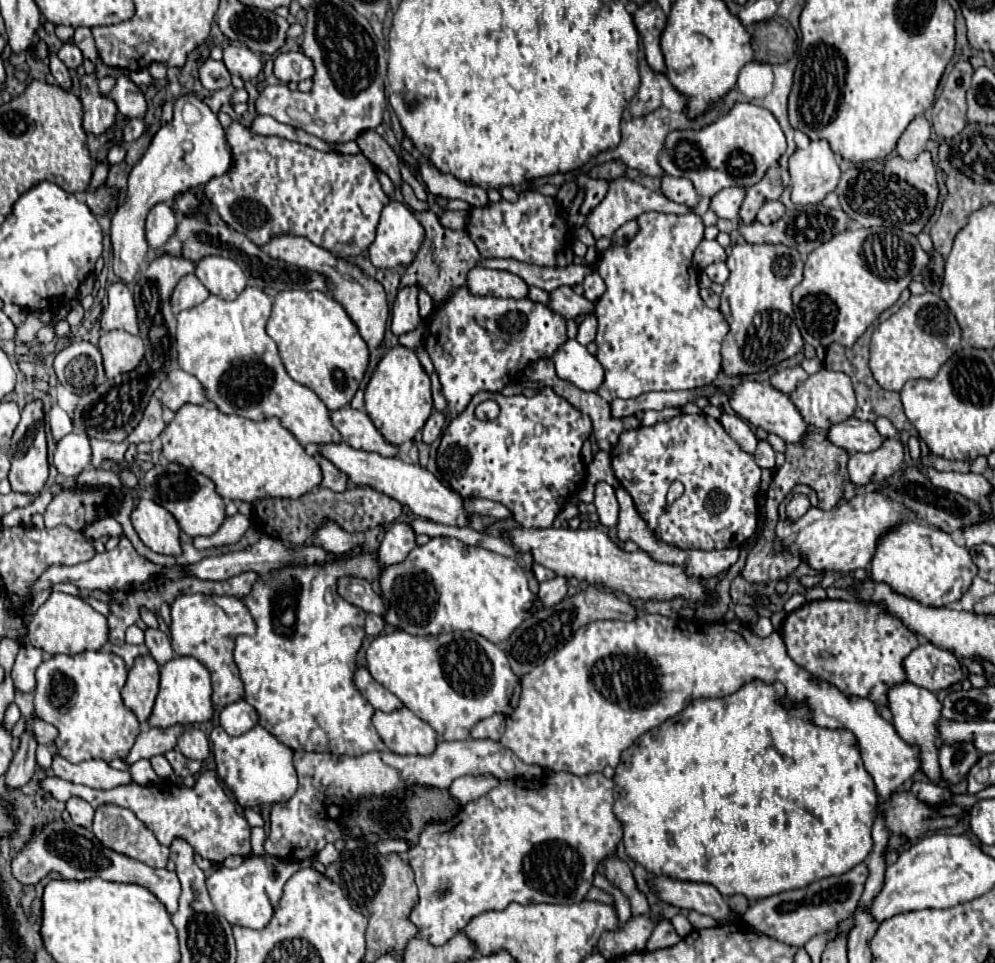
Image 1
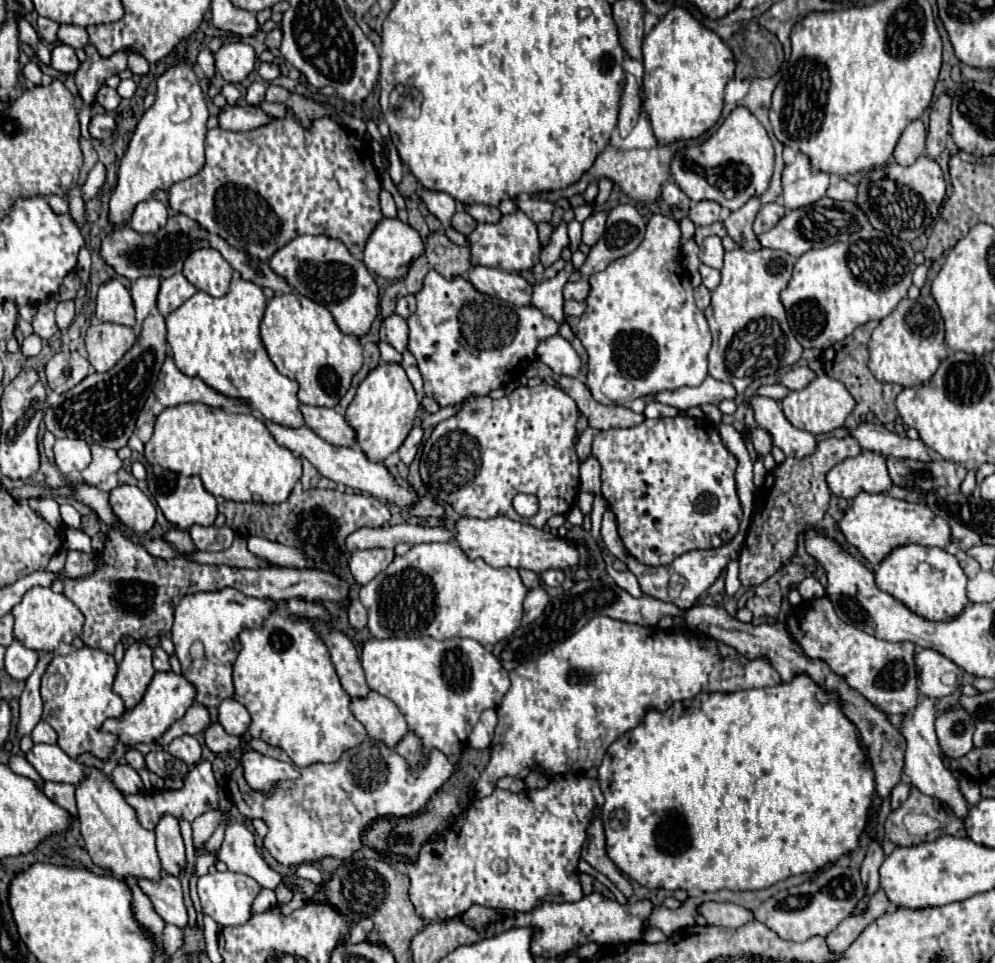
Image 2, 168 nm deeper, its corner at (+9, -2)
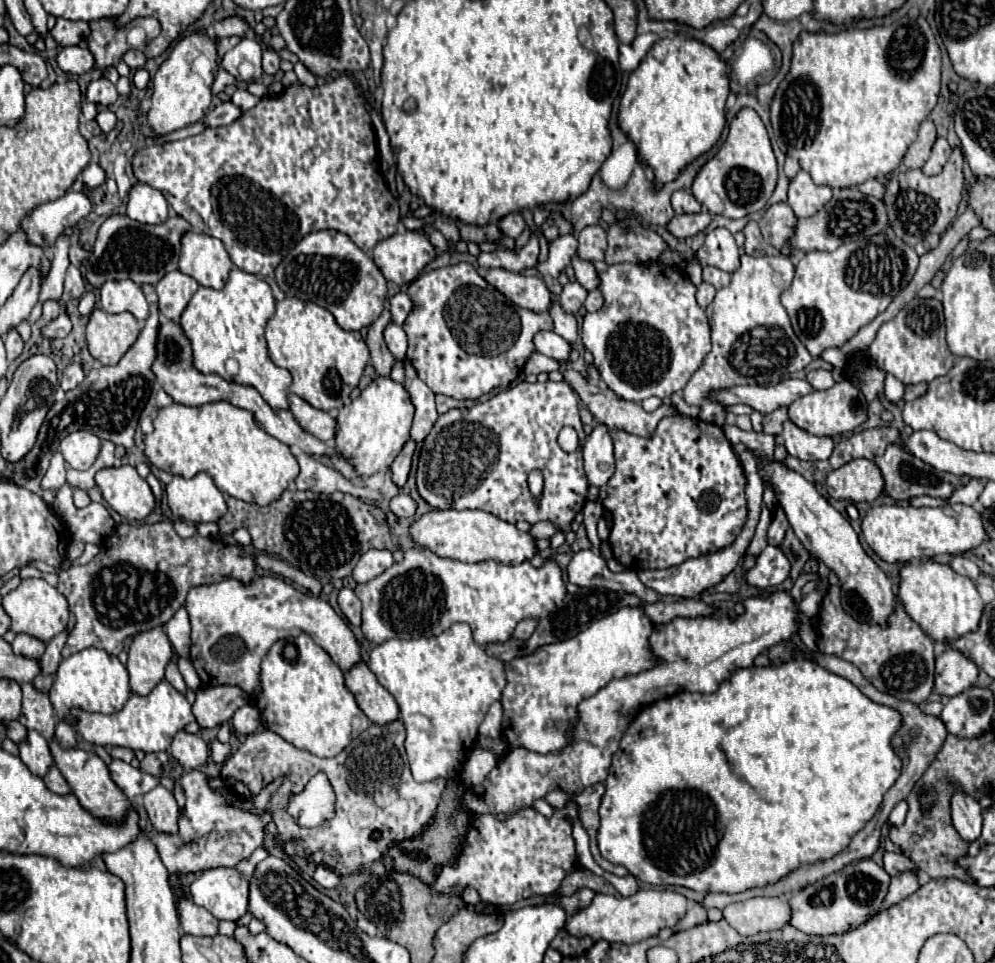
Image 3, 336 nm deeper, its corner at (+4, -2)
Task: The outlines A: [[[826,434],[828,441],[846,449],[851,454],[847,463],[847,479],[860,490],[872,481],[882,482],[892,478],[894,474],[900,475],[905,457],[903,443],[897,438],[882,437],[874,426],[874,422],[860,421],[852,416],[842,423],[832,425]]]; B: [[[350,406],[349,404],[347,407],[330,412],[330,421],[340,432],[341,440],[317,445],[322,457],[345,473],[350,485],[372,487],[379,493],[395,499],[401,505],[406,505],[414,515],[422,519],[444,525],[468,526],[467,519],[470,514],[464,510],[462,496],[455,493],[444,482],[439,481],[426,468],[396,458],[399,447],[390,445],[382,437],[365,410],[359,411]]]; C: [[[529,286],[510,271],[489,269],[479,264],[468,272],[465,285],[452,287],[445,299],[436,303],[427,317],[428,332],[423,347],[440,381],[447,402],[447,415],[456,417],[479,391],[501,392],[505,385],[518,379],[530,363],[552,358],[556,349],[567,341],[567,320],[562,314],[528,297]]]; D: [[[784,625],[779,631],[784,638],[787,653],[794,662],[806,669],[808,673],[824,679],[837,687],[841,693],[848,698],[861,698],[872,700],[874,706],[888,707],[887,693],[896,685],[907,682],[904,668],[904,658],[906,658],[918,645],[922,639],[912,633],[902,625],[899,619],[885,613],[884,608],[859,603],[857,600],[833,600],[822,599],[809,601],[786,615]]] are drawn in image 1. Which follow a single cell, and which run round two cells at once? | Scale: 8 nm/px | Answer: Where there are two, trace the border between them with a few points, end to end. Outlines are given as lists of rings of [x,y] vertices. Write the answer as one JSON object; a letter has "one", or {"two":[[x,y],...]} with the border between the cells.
{"A":{"two":[[886,438],[875,450],[870,452],[857,451],[851,454]]},"B":{"two":[[340,440],[361,450],[375,451],[384,456],[395,456]]},"C":{"two":[[464,285],[474,294],[490,294],[511,298],[527,297]]},"D":"one"}

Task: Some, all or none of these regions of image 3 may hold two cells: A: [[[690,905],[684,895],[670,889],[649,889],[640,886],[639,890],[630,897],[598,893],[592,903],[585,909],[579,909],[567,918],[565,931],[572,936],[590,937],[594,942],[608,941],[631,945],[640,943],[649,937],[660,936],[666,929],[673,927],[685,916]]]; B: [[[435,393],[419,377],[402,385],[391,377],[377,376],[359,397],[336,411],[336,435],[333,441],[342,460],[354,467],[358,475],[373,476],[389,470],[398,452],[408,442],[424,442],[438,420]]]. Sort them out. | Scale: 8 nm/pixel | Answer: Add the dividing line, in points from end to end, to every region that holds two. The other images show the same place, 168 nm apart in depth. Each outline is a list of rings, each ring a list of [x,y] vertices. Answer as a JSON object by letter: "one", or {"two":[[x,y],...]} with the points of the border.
{"A":"one","B":{"two":[[405,385],[404,388],[414,408],[408,434],[409,439]]}}

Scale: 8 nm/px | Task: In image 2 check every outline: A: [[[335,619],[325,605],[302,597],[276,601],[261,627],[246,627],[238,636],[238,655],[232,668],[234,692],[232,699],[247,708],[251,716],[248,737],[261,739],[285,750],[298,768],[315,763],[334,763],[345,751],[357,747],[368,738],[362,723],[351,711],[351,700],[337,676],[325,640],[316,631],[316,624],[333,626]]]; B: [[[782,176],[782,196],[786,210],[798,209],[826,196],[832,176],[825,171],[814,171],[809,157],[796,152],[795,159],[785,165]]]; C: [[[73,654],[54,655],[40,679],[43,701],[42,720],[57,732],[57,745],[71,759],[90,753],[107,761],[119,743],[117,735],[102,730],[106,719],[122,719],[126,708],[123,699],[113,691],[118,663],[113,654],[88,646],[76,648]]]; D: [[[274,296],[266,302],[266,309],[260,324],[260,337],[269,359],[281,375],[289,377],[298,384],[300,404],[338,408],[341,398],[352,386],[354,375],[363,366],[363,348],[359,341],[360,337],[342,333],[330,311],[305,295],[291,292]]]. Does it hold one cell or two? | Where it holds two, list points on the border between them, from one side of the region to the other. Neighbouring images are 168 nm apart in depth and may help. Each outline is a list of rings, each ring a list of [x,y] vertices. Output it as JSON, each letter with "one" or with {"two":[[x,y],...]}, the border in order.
{"A":"one","B":"one","C":"one","D":"one"}

